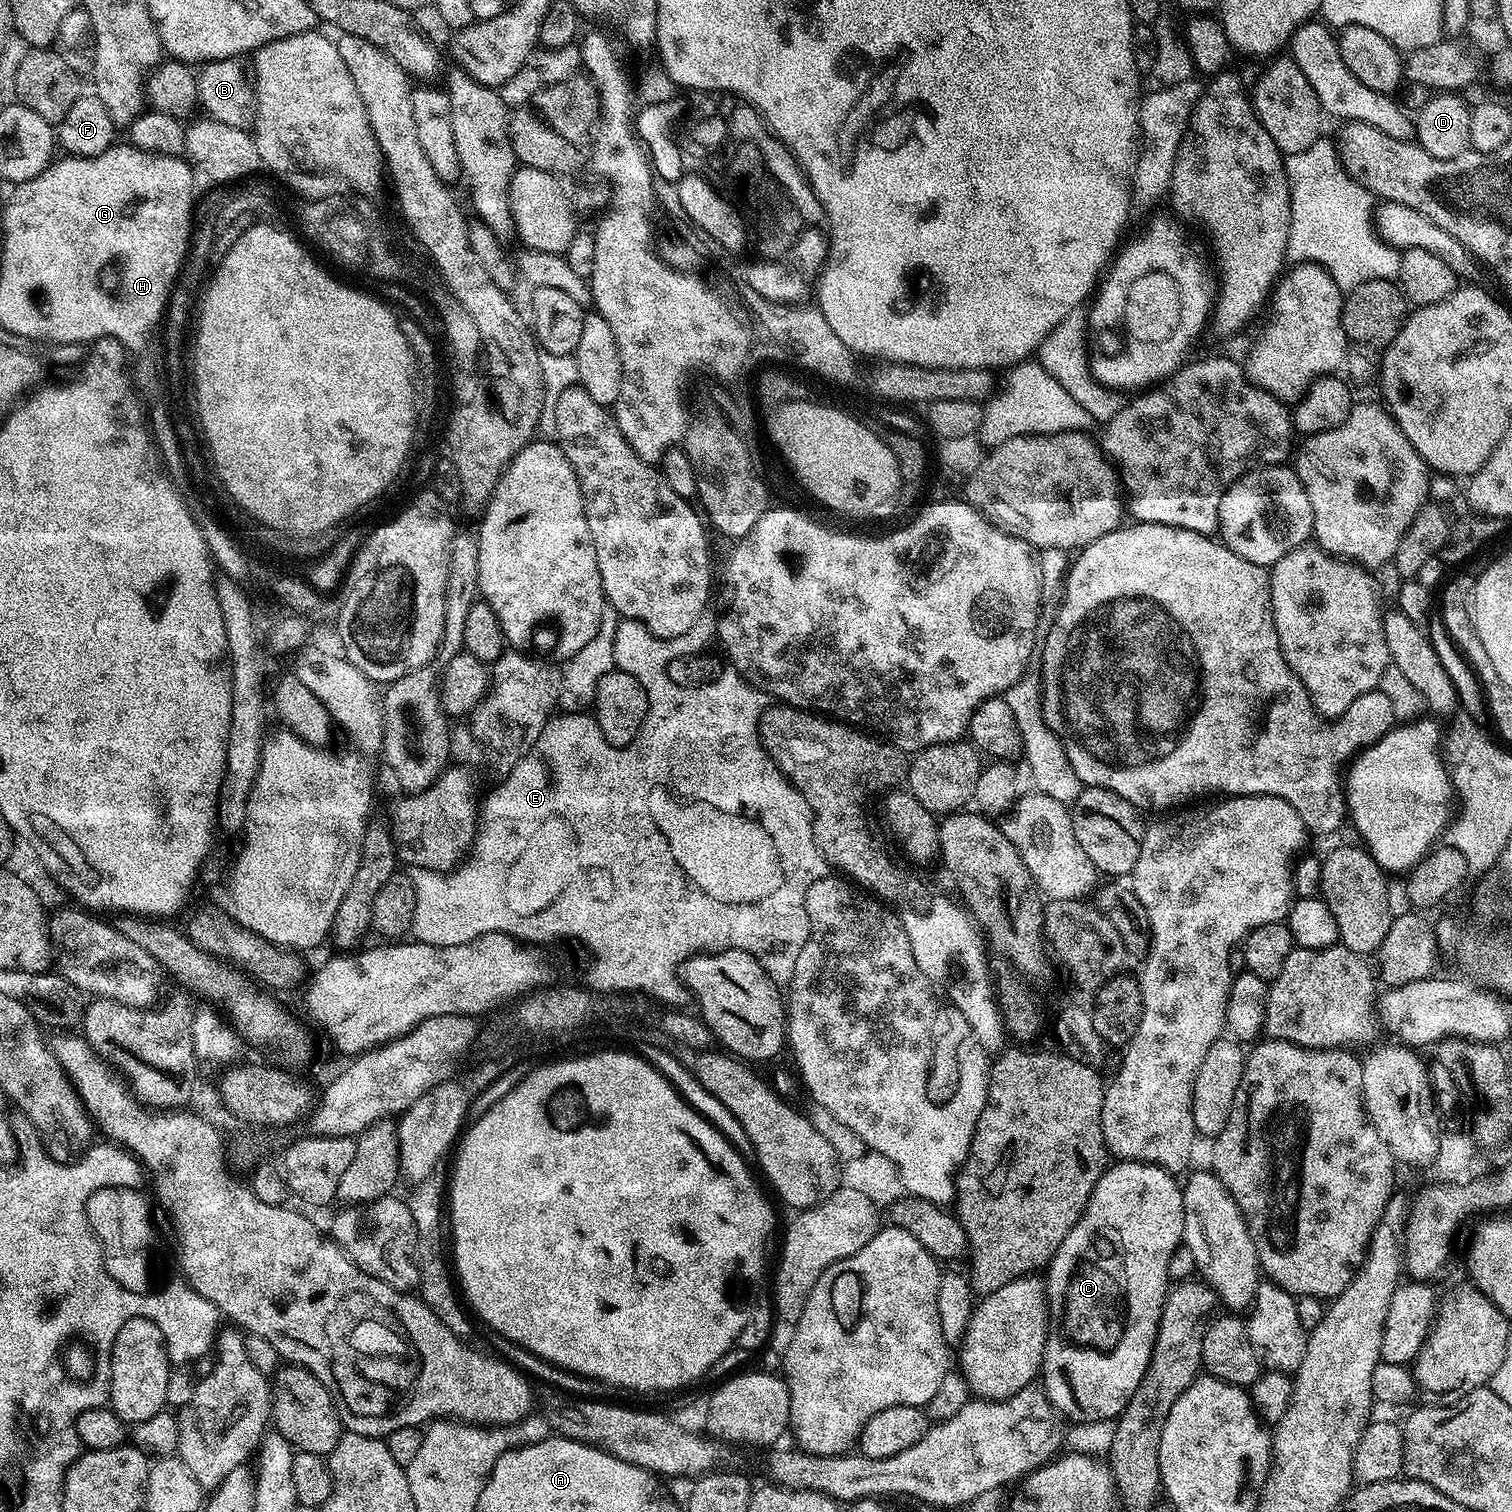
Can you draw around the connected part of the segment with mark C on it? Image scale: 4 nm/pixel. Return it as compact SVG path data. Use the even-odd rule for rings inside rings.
M1120 1160L1105 1168L1086 1202L1086 1210L1080 1215L1078 1222L1070 1230L1070 1234L1066 1234L1062 1246L1058 1246L1051 1264L1046 1269L1044 1295L1048 1302L1048 1337L1044 1343L1044 1361L1040 1364L1040 1376L1042 1381L1044 1380L1042 1391L1052 1403L1053 1409L1061 1417L1069 1416L1069 1421L1085 1424L1099 1420L1116 1420L1130 1402L1134 1390L1138 1390L1138 1382L1142 1382L1142 1374L1146 1374L1146 1366L1150 1362L1150 1354L1158 1334L1164 1300L1170 1291L1168 1274L1170 1258L1174 1250L1181 1247L1184 1239L1184 1194L1181 1185L1179 1183L1176 1185L1176 1180L1177 1177L1173 1173L1159 1168L1157 1164L1142 1164L1139 1160Z

